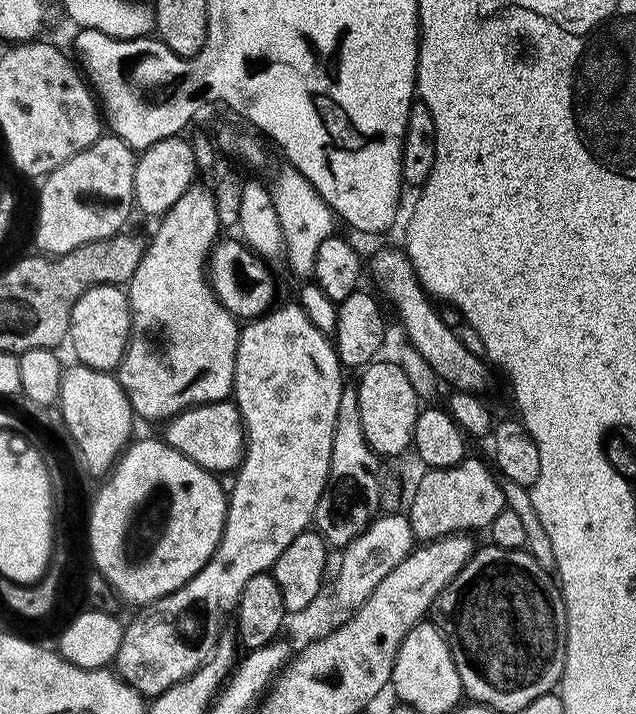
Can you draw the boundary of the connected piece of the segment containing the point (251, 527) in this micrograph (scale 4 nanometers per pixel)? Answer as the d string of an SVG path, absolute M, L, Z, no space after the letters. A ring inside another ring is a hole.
M299 303L282 304L256 320L247 321L240 329L232 390L234 403L244 420L246 443L244 459L240 461L240 467L234 476L236 481L232 488L230 484L228 517L224 523L222 538L206 566L202 566L202 570L194 574L194 578L139 611L142 613L124 627L122 646L116 655L114 668L117 675L146 698L160 696L170 686L184 681L207 663L219 643L224 618L235 613L246 582L250 582L254 574L269 571L282 550L286 550L286 546L290 546L290 542L294 542L298 534L309 531L316 508L328 487L330 450L334 446L334 422L338 418L340 393L346 387L346 381L340 377L342 365L336 356L333 341L322 330L318 330L318 326L310 322L310 318L306 318ZM198 603L206 608L208 628L202 642L192 645L181 638L176 620Z

